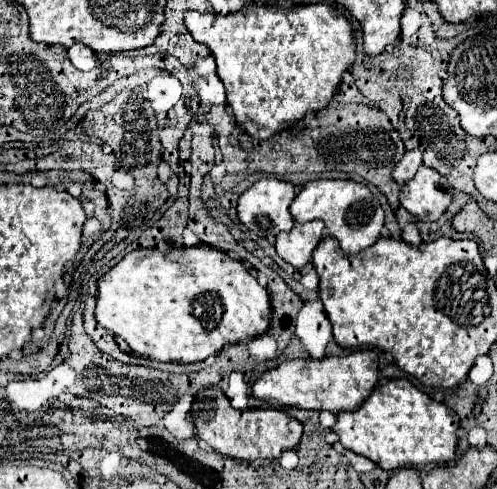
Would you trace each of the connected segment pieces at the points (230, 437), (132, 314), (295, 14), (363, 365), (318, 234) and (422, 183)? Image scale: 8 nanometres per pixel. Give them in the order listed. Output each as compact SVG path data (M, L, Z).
M205 389L193 403L191 409L193 423L197 427L197 437L207 441L217 453L231 459L255 461L255 459L279 459L283 451L295 449L299 445L303 425L279 409L247 409L237 411L231 407L229 399L221 389Z
M197 245L197 247L171 247L167 251L159 249L135 249L127 253L111 271L107 271L99 279L99 295L97 295L97 321L101 327L111 331L115 337L121 337L133 353L141 357L149 357L155 361L175 361L175 363L199 363L205 361L209 355L215 355L221 351L223 345L227 343L239 343L249 337L259 337L269 329L269 319L271 319L271 303L269 303L269 293L265 287L259 285L257 279L251 277L251 273L241 265L241 261L231 259L227 253L209 247L209 245Z
M247 5L243 11L231 15L217 13L185 13L185 25L197 43L209 47L217 61L217 75L227 91L227 105L235 121L253 139L269 139L271 135L301 121L307 113L321 111L333 99L343 73L355 61L355 33L349 19L331 5L299 5L293 9L283 7L255 7Z
M355 351L345 357L325 357L325 359L293 359L281 363L277 369L263 373L255 385L253 395L263 401L273 401L287 407L313 409L313 411L351 411L363 405L371 395L371 389L379 381L379 361L375 351Z
M321 221L297 223L289 233L279 233L275 241L277 255L283 257L293 267L305 267L311 263L313 249L325 237L325 225Z
M421 165L417 175L401 185L401 205L419 221L437 221L451 205L453 187L435 169Z

